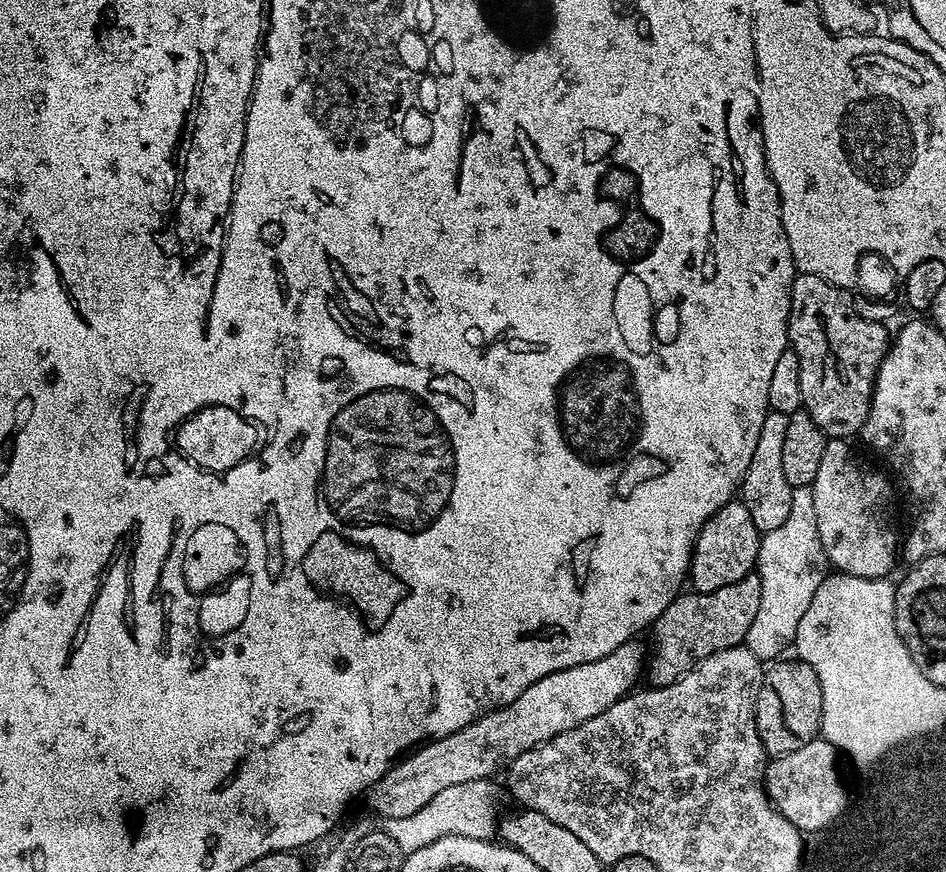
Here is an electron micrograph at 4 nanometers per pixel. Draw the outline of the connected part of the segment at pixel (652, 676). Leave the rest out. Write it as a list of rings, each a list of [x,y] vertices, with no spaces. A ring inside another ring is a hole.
[[[750,574],[738,582],[730,582],[730,586],[722,586],[722,590],[713,592],[688,590],[677,596],[670,602],[670,606],[666,606],[666,610],[662,610],[662,614],[650,629],[652,644],[656,649],[653,652],[651,649],[650,652],[650,663],[646,668],[647,683],[654,688],[673,684],[679,676],[688,673],[699,660],[710,658],[710,654],[718,654],[718,650],[744,644],[746,634],[754,623],[754,617],[758,615],[758,601],[761,598],[762,582],[755,574]]]

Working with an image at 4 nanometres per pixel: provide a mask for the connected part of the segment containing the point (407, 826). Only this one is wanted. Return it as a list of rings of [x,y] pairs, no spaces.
[[[491,779],[462,782],[462,786],[446,786],[434,794],[424,806],[409,816],[401,816],[392,824],[390,834],[405,853],[433,844],[443,836],[465,836],[475,840],[492,840],[498,832],[496,788]]]

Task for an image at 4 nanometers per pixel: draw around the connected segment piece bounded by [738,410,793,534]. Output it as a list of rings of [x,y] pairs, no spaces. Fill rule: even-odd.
[[[768,411],[766,422],[762,422],[762,430],[758,430],[758,446],[754,446],[750,470],[746,470],[746,478],[738,489],[746,510],[750,510],[750,518],[754,518],[754,526],[762,534],[778,530],[778,526],[782,526],[782,522],[786,522],[786,517],[790,514],[793,489],[790,482],[786,482],[786,474],[782,474],[782,446],[786,442],[788,418],[781,412]]]

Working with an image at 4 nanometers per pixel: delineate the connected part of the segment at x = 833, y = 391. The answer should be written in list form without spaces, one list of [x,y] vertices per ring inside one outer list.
[[[799,273],[792,281],[792,309],[788,311],[788,343],[798,354],[802,370],[802,408],[829,438],[852,438],[866,422],[872,387],[890,343],[890,332],[884,324],[862,318],[856,309],[853,293],[836,288],[814,274]]]

